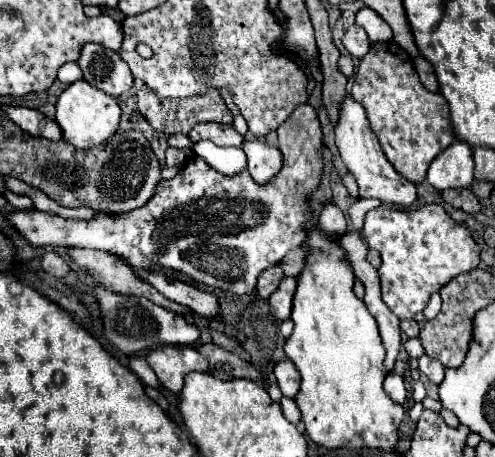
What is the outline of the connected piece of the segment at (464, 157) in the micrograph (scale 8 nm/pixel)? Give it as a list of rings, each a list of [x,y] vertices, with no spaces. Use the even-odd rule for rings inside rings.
[[[460,140],[450,144],[434,158],[426,180],[440,192],[448,188],[468,188],[474,182],[472,148]]]

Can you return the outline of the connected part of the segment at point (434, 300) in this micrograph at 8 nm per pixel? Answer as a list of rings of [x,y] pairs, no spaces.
[[[432,294],[430,300],[428,300],[428,304],[426,304],[426,308],[424,308],[424,316],[426,316],[426,320],[432,320],[432,318],[440,312],[440,306],[442,306],[440,296],[438,296],[438,294]]]

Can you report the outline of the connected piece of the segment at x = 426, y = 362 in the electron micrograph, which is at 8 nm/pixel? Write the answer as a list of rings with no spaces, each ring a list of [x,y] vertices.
[[[426,354],[418,358],[418,368],[432,384],[440,384],[444,380],[444,366],[438,360],[428,358]]]

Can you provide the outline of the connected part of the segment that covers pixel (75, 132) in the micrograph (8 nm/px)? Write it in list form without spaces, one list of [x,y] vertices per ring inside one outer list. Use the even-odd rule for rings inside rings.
[[[78,80],[72,82],[56,102],[56,122],[62,128],[64,140],[74,144],[76,148],[94,148],[104,140],[112,138],[118,130],[120,122],[120,106],[116,98],[92,88],[88,82]]]

